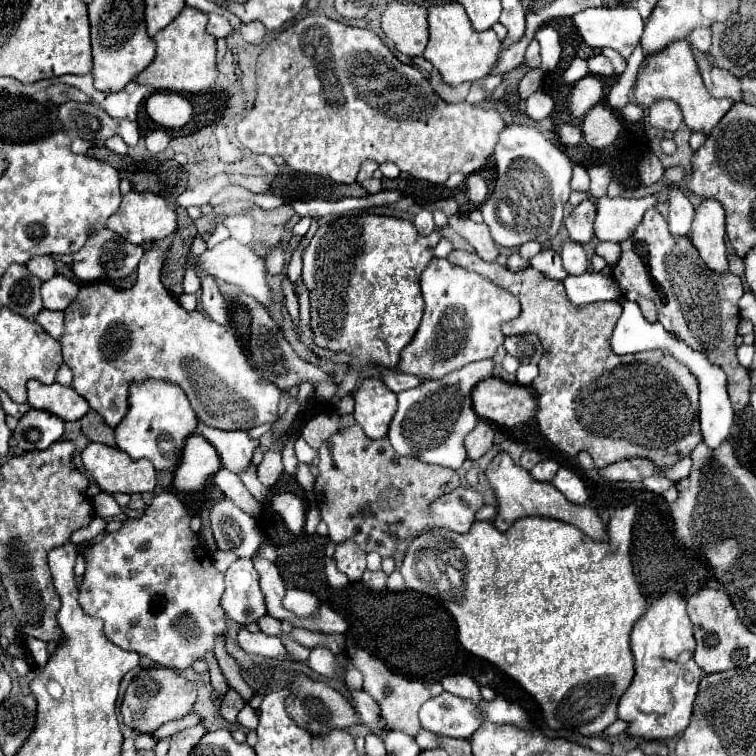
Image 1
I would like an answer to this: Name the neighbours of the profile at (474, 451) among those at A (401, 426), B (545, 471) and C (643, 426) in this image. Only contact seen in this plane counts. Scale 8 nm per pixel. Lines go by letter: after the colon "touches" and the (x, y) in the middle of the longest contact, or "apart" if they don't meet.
A: touches (466, 436)
B: apart
C: touches (488, 421)

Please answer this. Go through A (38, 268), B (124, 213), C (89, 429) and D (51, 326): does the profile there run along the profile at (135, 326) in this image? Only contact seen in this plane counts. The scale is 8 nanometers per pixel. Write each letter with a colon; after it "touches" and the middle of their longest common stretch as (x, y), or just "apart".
A: apart
B: touches (162, 239)
C: touches (102, 418)
D: touches (63, 324)

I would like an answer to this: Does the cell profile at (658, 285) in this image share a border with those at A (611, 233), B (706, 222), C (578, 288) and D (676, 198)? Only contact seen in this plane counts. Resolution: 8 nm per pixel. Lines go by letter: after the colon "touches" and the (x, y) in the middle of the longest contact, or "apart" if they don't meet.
A: touches (638, 224)
B: touches (704, 262)
C: touches (617, 284)
D: touches (671, 233)

